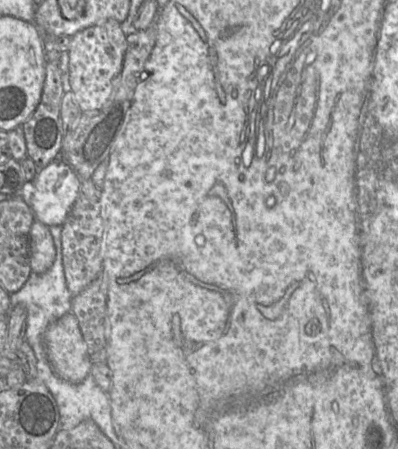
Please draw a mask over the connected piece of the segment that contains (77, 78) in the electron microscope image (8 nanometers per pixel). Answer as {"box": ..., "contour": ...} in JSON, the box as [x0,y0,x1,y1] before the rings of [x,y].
{"box":[69,20,127,113],"contour":[[[107,20],[75,33],[71,37],[69,83],[82,113],[102,109],[112,96],[120,76],[127,48],[127,28],[116,20]]]}

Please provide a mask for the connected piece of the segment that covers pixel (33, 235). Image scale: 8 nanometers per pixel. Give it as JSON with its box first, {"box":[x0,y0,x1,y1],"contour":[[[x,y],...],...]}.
{"box":[30,220,56,274],"contour":[[[35,220],[30,230],[31,269],[32,272],[43,274],[53,265],[56,248],[47,225]]]}

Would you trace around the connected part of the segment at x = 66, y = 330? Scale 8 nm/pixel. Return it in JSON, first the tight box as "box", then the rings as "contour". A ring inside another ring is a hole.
{"box":[43,311,92,384],"contour":[[[72,311],[48,326],[43,343],[53,370],[62,379],[76,384],[91,374],[92,361]]]}

